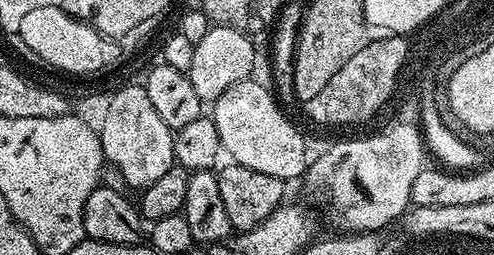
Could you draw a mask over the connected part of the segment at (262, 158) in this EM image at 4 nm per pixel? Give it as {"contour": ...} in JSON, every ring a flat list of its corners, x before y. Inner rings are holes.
{"contour":[[241,80,236,86,224,90,224,94,220,94,220,98,212,105,212,119,216,134,220,134,222,151,233,163,248,166,248,170,260,170,260,174,272,174,272,178,280,178,284,182,291,182,297,176,299,179,308,167,306,140,298,133,297,126,282,113,285,112,283,105,278,103,273,91,267,85,265,88,257,84,256,80]]}

